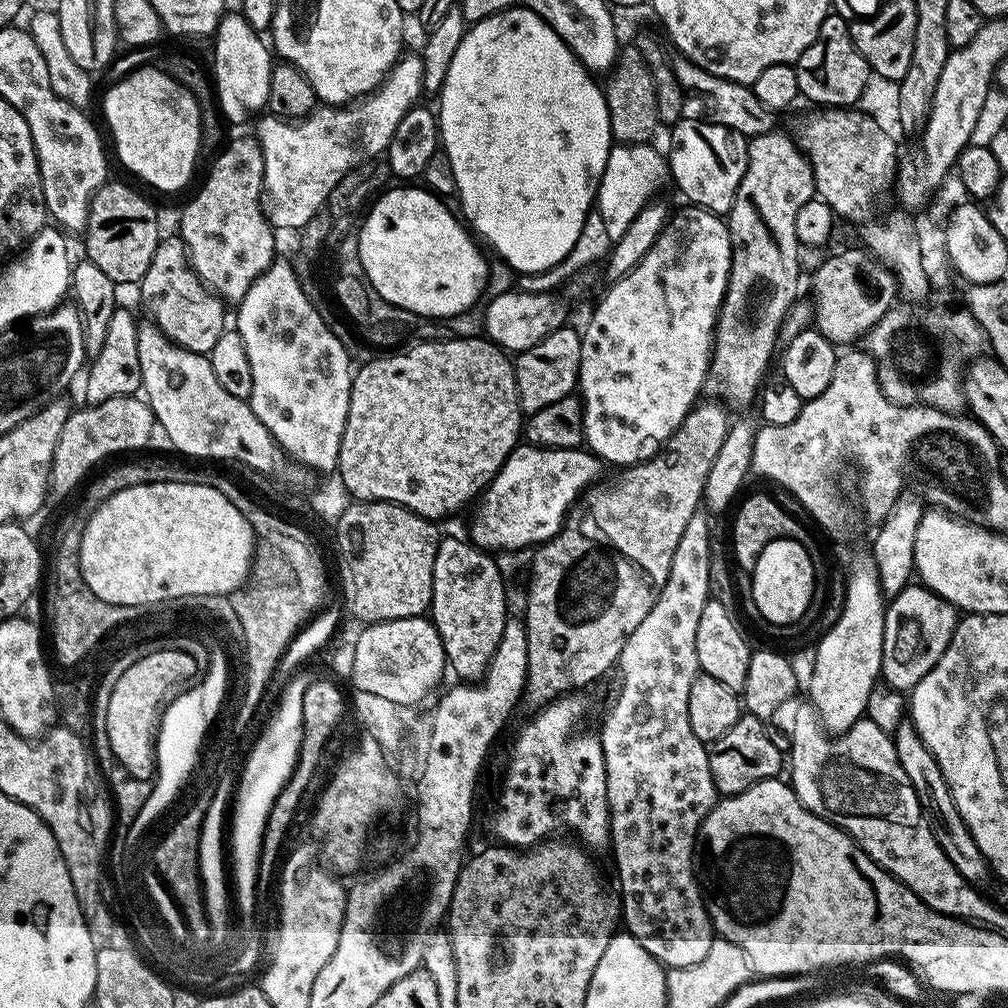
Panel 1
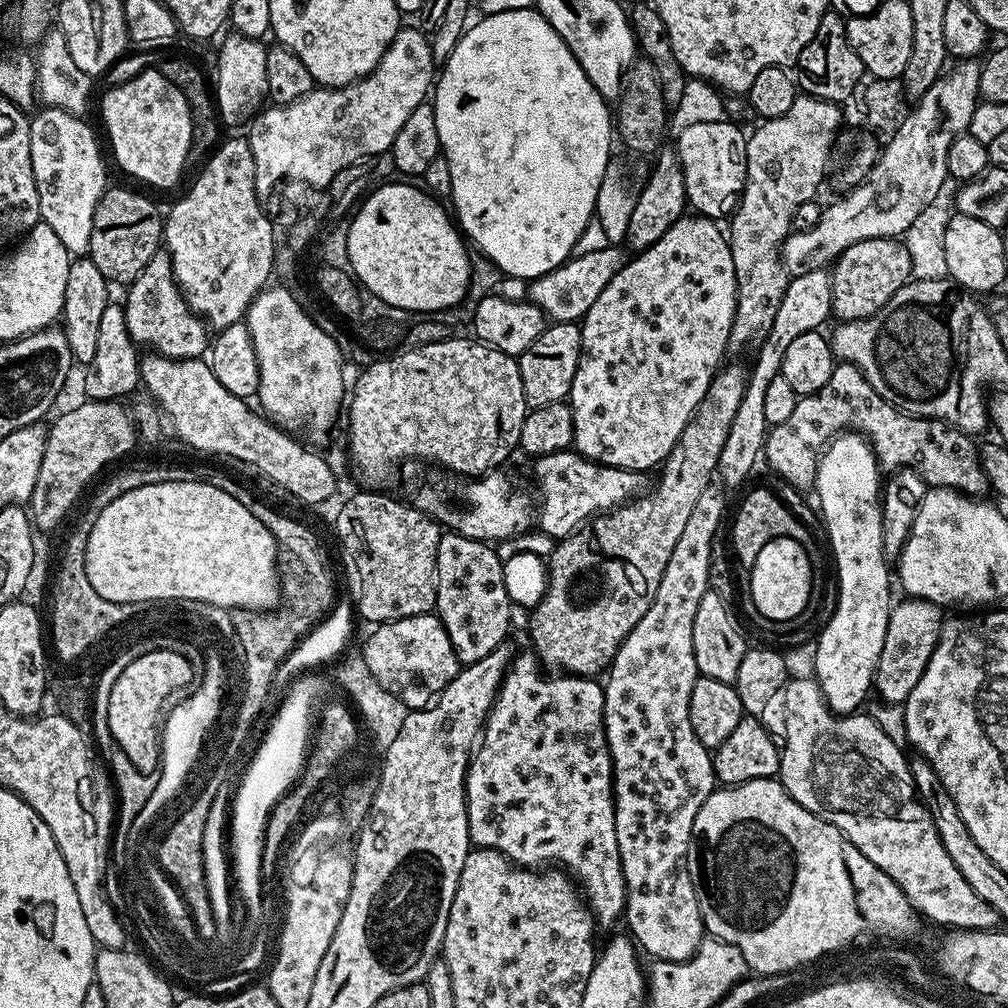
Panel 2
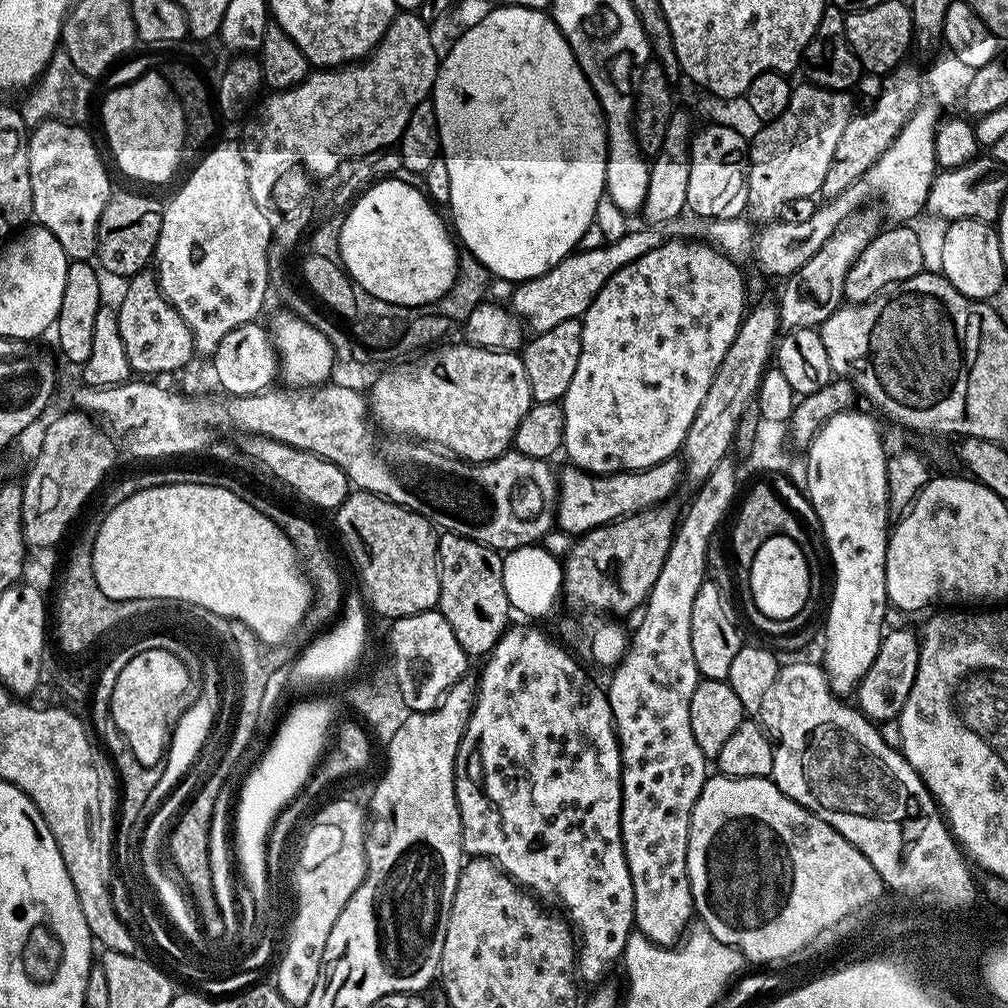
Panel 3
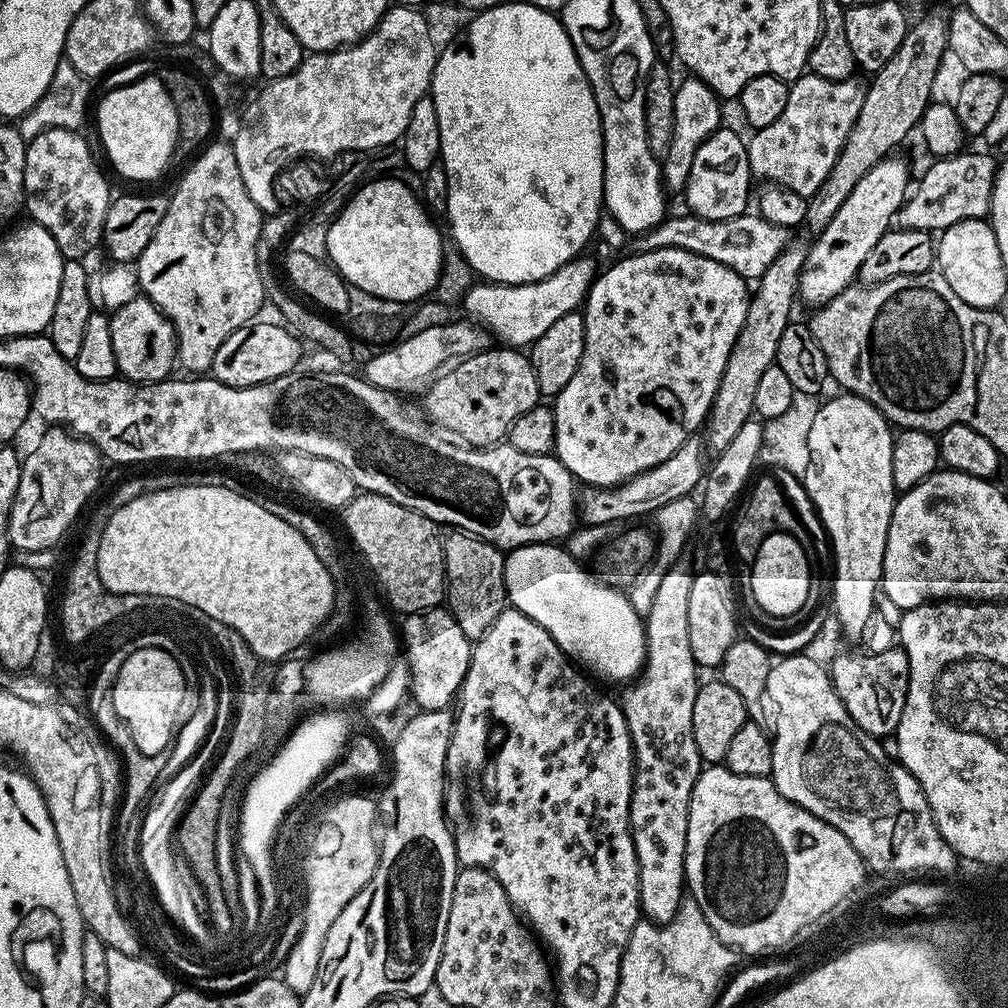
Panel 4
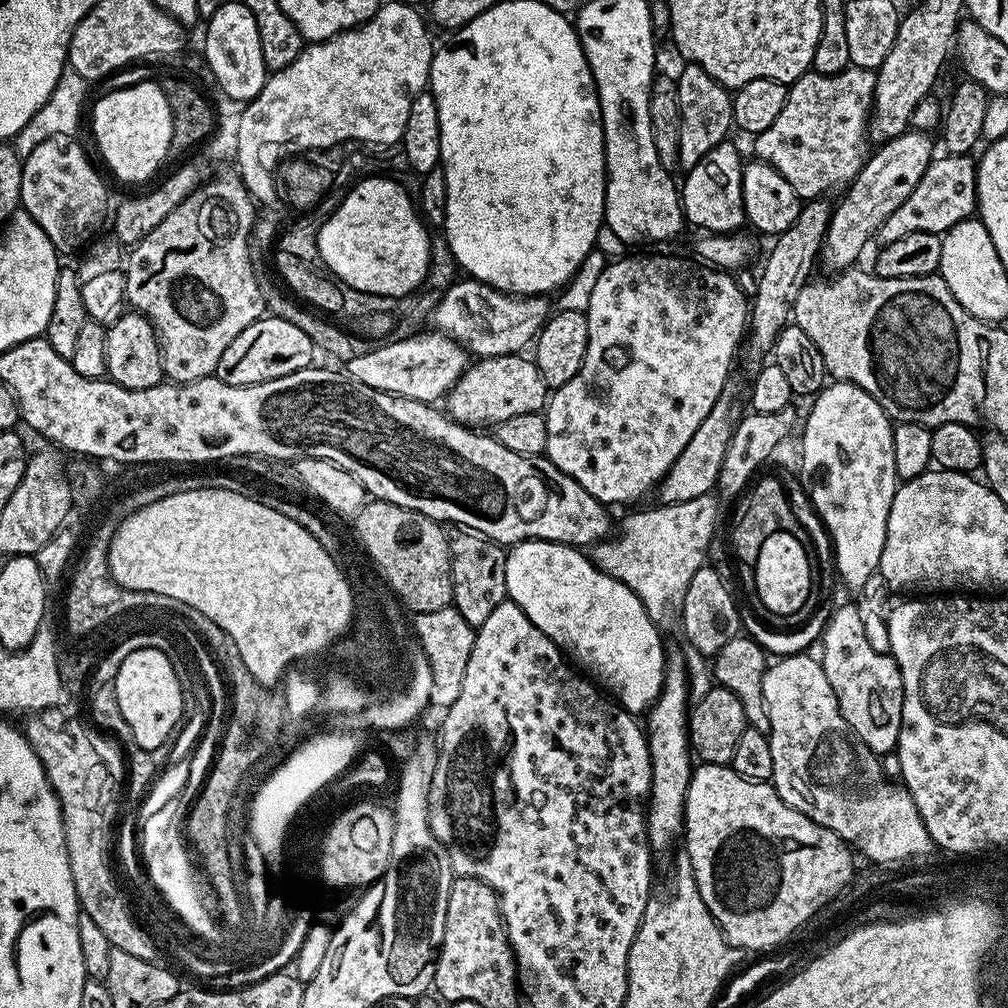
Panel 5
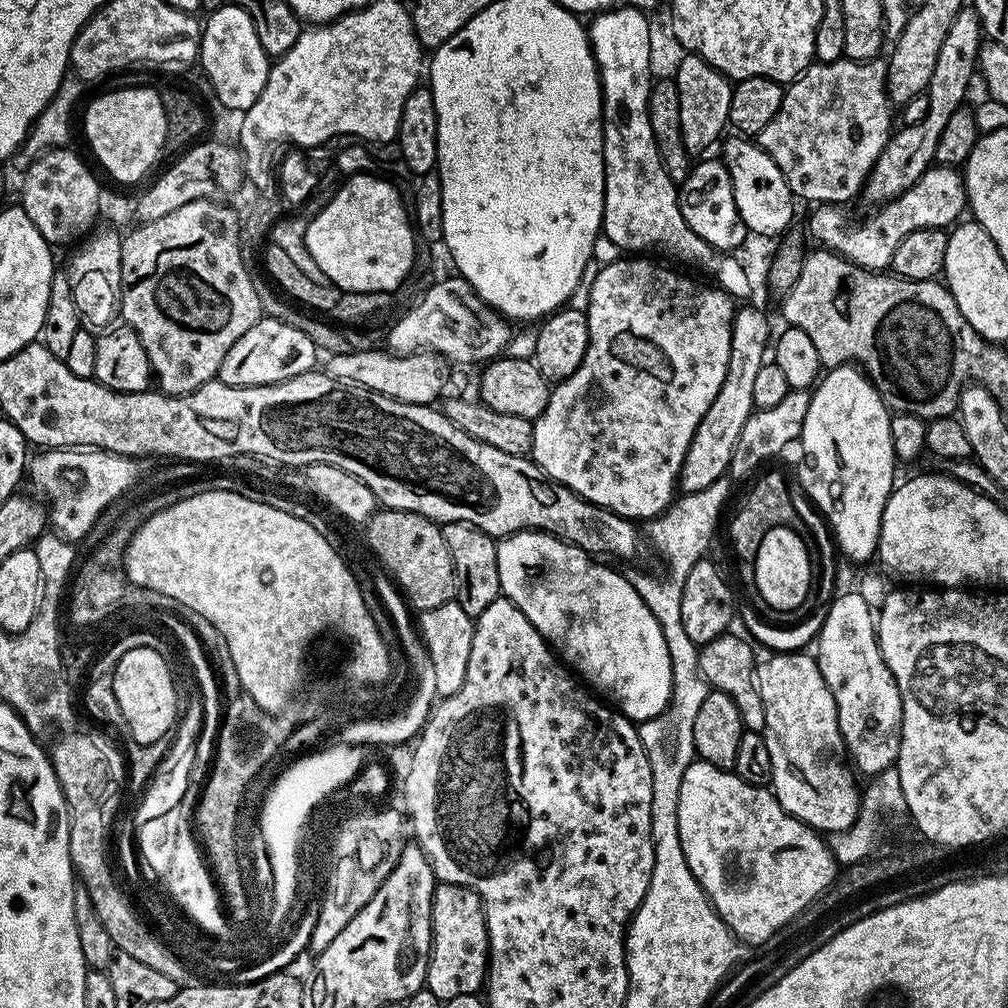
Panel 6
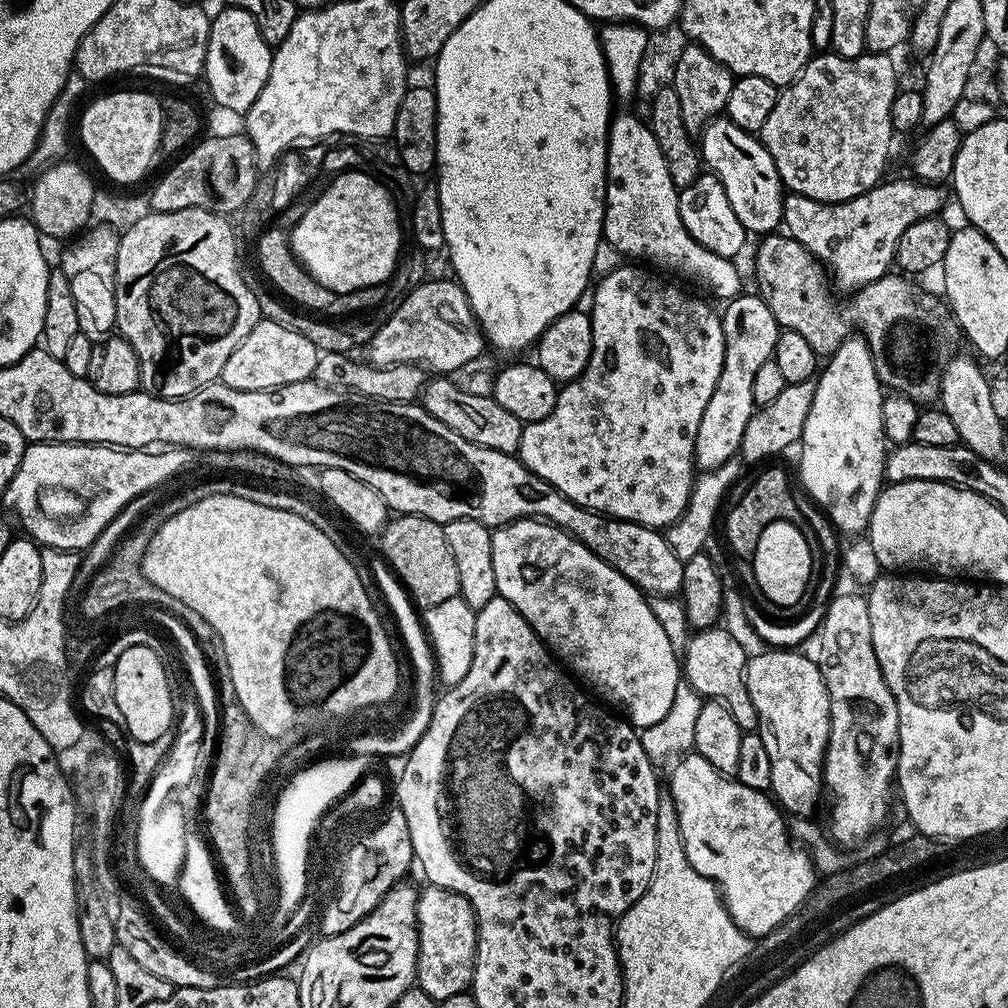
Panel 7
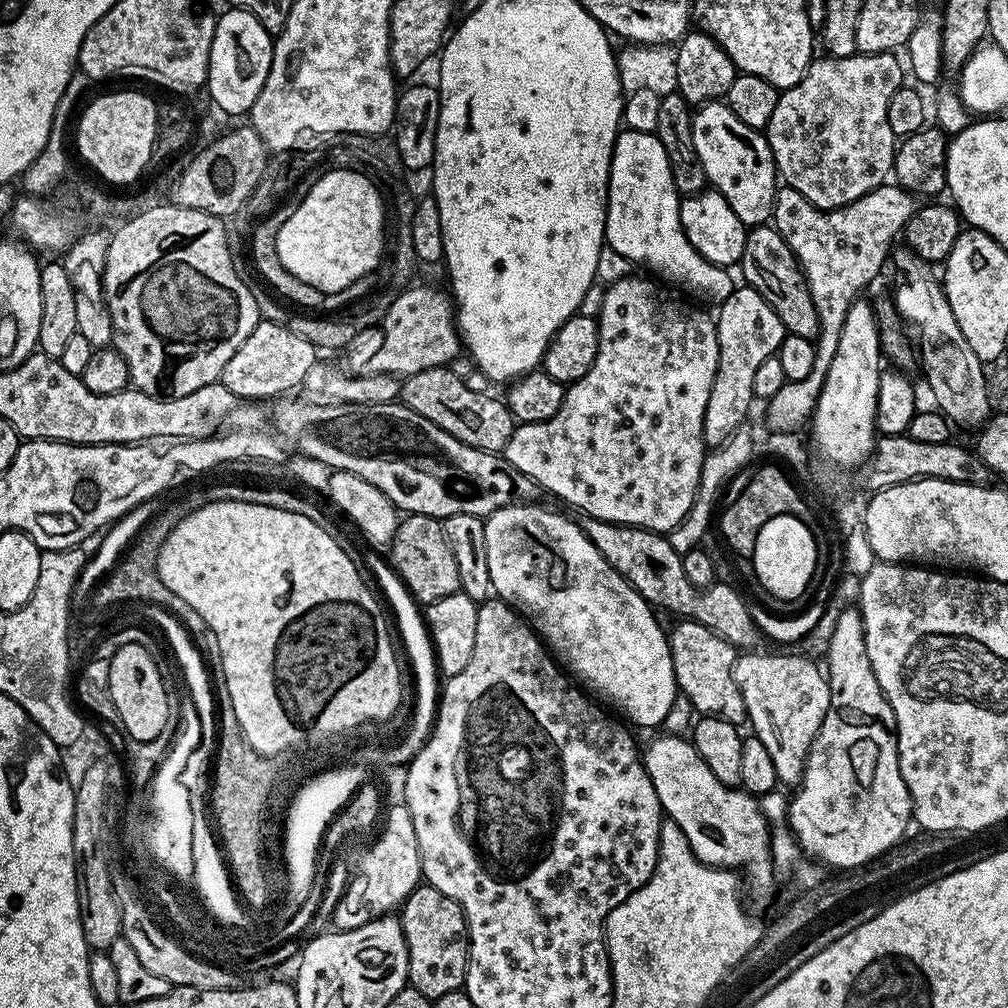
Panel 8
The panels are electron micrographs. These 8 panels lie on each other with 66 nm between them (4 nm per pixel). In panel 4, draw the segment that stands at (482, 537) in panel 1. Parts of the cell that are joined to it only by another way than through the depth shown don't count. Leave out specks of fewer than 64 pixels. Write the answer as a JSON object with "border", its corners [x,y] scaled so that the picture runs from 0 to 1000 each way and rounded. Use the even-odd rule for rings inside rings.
{"border":[[[693,432],[684,433],[681,438],[661,458],[641,466],[637,470],[627,472],[624,476],[618,476],[607,484],[580,483],[573,492],[573,512],[580,521],[585,520],[609,520],[619,518],[631,518],[634,512],[646,513],[661,498],[669,498],[669,494],[688,491],[695,483],[700,471],[700,441]]]}

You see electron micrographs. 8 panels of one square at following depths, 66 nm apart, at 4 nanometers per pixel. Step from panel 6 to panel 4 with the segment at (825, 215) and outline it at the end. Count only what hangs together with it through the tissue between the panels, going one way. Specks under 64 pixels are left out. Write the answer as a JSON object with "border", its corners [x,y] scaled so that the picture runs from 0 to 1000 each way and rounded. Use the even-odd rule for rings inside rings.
{"border":[[[953,149],[947,155],[926,158],[913,180],[908,180],[903,193],[889,210],[891,226],[910,226],[926,232],[955,218],[974,218],[984,209],[984,189],[988,180],[989,160],[976,151]]]}

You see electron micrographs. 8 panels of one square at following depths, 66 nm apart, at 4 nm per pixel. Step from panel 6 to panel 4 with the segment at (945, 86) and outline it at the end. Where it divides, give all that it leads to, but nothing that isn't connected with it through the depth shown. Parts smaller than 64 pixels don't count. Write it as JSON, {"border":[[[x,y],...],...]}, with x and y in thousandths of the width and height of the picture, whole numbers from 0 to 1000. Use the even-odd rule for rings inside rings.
{"border":[[[893,153],[873,159],[862,171],[855,173],[855,181],[851,181],[839,200],[831,204],[831,212],[827,212],[821,223],[813,227],[811,234],[813,235],[805,239],[794,273],[792,298],[795,303],[803,302],[803,307],[809,308],[831,296],[835,288],[846,285],[855,260],[859,260],[859,252],[863,252],[863,248],[871,244],[871,236],[878,234],[886,225],[890,208],[901,197],[904,175],[900,161]]]}

